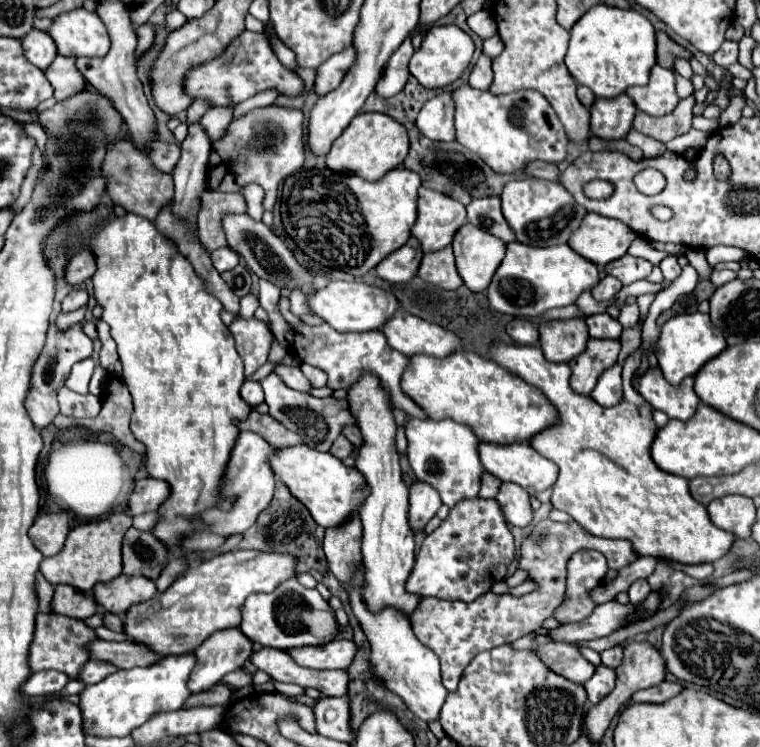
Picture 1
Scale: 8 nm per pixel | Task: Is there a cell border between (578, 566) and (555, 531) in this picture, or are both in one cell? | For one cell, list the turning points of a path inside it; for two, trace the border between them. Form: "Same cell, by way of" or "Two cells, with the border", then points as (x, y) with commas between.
Two cells, with the border (553, 617), (554, 612), (565, 597), (567, 563), (576, 552), (580, 550), (597, 550), (601, 552), (606, 557), (609, 569)

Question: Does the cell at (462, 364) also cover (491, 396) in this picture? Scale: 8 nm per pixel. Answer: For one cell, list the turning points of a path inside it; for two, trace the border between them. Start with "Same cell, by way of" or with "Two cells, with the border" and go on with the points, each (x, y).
Same cell, by way of (472, 382)

